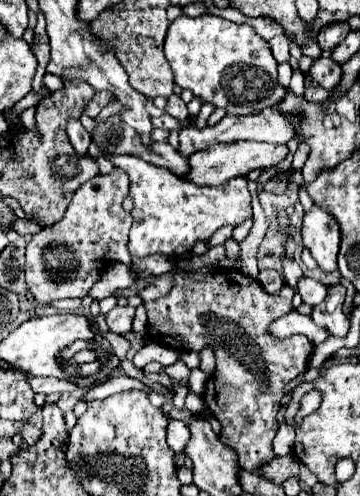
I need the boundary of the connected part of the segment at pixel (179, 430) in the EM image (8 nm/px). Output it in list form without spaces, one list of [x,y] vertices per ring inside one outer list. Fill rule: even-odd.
[[[170,420],[170,424],[168,424],[168,446],[170,446],[176,454],[178,454],[178,452],[184,452],[188,438],[190,438],[190,428],[186,426],[186,422]]]

